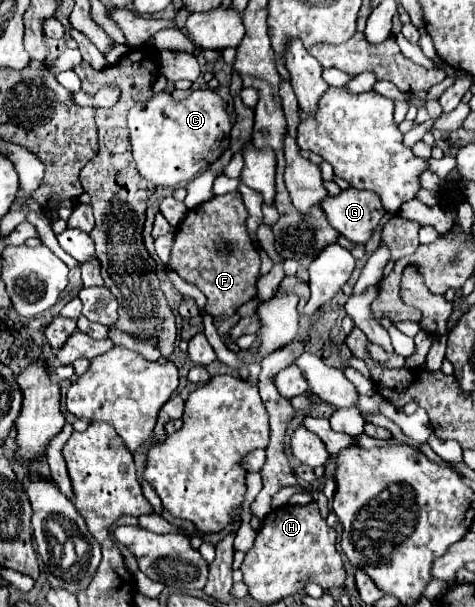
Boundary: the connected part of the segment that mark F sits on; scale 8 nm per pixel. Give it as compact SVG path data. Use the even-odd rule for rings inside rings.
M238 192L214 196L208 202L188 210L172 244L170 268L174 268L190 284L196 284L208 298L208 314L214 318L230 318L236 308L256 296L254 282L260 274L260 256L252 246L246 230L248 212ZM224 240L230 250L222 254L218 244Z

